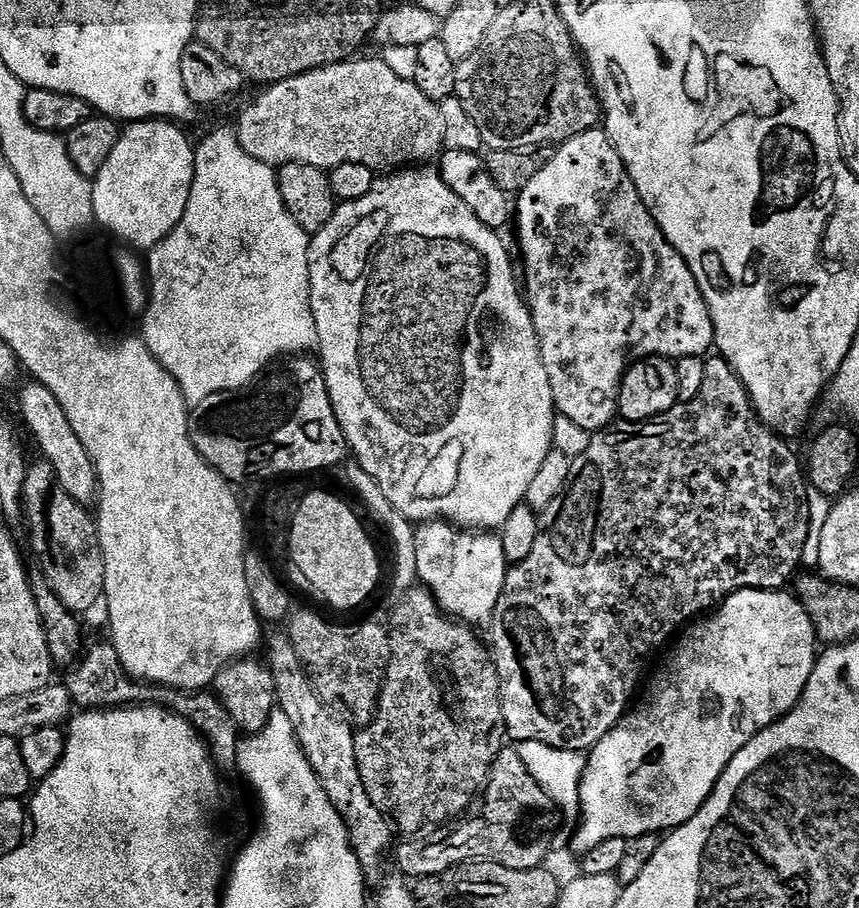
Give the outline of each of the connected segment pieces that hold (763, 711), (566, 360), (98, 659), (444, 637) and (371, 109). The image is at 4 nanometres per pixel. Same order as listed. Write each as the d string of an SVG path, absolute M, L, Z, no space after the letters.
M742 588L733 596L724 599L723 604L719 605L711 614L689 623L679 633L678 639L675 641L676 649L668 656L668 669L653 682L652 689L649 690L648 697L644 700L644 705L641 708L633 707L616 723L616 728L610 730L610 734L606 734L606 738L599 740L587 753L584 773L580 779L580 808L582 813L584 812L584 817L581 818L580 825L577 826L576 833L572 836L574 851L578 854L585 854L594 849L594 846L598 846L600 842L606 842L610 838L629 841L642 834L651 832L664 834L682 826L687 820L694 818L694 814L698 814L698 810L714 790L718 778L726 770L726 766L734 758L734 754L738 754L738 750L742 750L742 746L746 746L746 742L750 742L750 738L754 738L759 732L766 730L775 720L781 720L800 701L808 685L810 674L816 665L818 641L814 626L810 622L810 614L806 614L806 610L800 605L800 601L796 599L795 595L788 593L787 596L786 593L787 591L784 590Z
M603 127L591 128L574 138L565 140L553 152L556 153L545 159L542 170L538 170L538 174L534 174L530 182L526 182L526 186L514 200L514 228L516 224L516 236L520 239L520 256L524 259L522 284L526 289L528 306L532 310L534 330L538 334L542 366L546 366L546 374L550 374L550 390L554 390L556 411L580 426L582 430L595 434L604 431L617 419L620 384L624 381L624 373L637 360L644 360L647 356L665 358L704 356L715 345L716 335L710 318L710 310L702 298L702 290L698 290L698 282L694 274L690 274L690 266L686 266L682 254L678 254L678 250L670 246L658 222L654 222L646 202L642 202L622 158L618 158L618 150L614 150Z
M111 642L92 644L83 649L82 655L71 665L68 677L62 680L68 693L72 695L73 705L84 710L103 710L113 706L163 706L176 716L181 716L192 724L192 729L200 733L208 745L208 755L217 769L236 768L236 751L241 737L230 712L222 706L215 691L197 690L184 692L180 688L168 688L165 684L149 684L135 680L122 666L118 650Z
M423 586L405 588L399 593L400 601L392 608L392 617L386 620L388 629L388 658L384 678L380 689L380 699L376 701L376 711L371 720L356 732L356 757L358 774L362 774L362 786L370 794L370 802L382 810L382 814L392 821L404 834L420 834L427 824L436 824L439 820L452 820L463 817L473 807L472 799L481 795L482 789L489 783L492 763L503 748L506 747L506 729L502 702L500 701L500 679L491 651L476 637L477 629L455 618L449 618L440 605L436 603L431 592Z
M349 58L343 60L341 64L328 64L325 68L315 68L309 72L298 74L294 78L286 78L277 84L269 84L263 89L264 92L244 113L240 116L240 121L234 124L234 131L238 142L242 146L242 150L246 150L246 154L250 154L250 158L258 158L258 162L266 162L273 166L282 164L305 164L306 166L314 166L331 170L342 166L346 162L358 162L362 166L373 170L379 168L388 168L384 170L400 170L405 166L420 166L425 162L432 162L439 157L444 148L444 135L442 134L442 114L440 106L426 98L426 94L422 94L422 90L418 90L418 86L412 79L399 77L394 74L393 70L387 66L386 62L381 58L375 60L360 60L361 58Z

